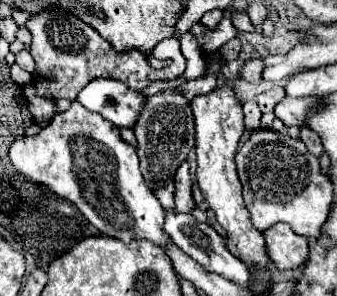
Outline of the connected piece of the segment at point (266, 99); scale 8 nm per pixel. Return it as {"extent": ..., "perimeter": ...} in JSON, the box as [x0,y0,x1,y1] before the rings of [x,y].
{"extent":[256,87,286,113],"perimeter":[[[274,87],[274,89],[270,89],[270,91],[260,93],[260,95],[256,97],[256,103],[260,105],[260,111],[262,111],[262,113],[270,113],[270,111],[282,101],[282,97],[286,97],[284,87]]]}

